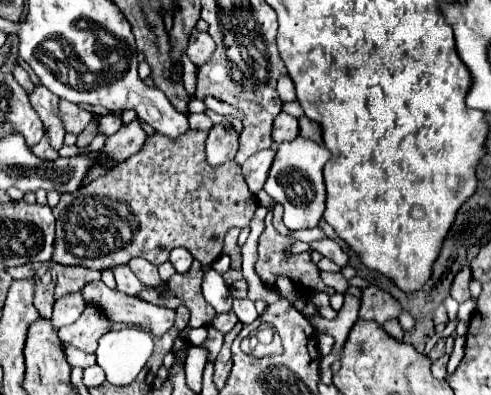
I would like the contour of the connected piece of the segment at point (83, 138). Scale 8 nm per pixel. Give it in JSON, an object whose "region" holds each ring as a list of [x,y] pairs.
{"region":[[[91,120],[89,122],[89,126],[77,136],[77,146],[87,146],[87,144],[91,144],[91,140],[97,136],[97,124],[95,124],[95,120]]]}

